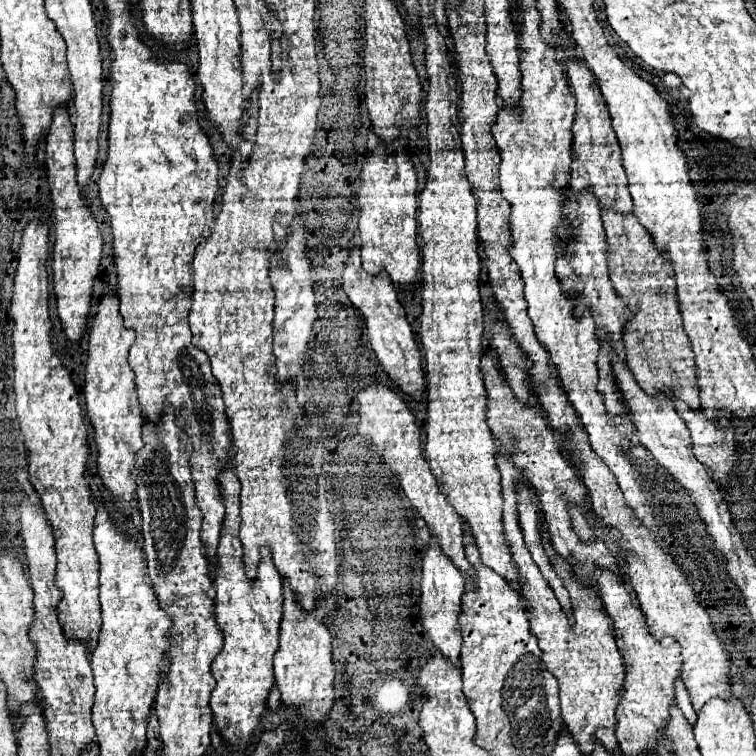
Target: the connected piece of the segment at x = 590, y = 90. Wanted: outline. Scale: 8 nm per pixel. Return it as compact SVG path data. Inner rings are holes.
M570 58L566 64L570 88L576 96L576 114L572 124L572 164L570 164L570 190L592 192L600 208L614 206L618 212L632 212L630 194L626 190L626 174L622 170L620 146L610 124L608 106L598 88L594 88L594 74L578 58Z

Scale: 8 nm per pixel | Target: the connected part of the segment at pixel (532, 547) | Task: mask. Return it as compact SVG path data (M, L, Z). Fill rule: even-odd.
M516 486L516 488L518 488L518 524L522 528L526 548L530 550L530 554L532 554L536 566L540 568L542 576L546 578L548 586L554 590L558 602L562 604L562 610L570 616L570 612L572 612L570 596L562 584L562 578L552 568L552 562L542 546L542 526L546 520L542 514L542 506L536 500L538 496L534 490L526 490L526 486Z

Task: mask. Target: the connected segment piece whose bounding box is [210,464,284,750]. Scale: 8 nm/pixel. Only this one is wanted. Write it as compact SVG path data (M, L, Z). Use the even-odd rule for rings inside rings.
M228 464L220 472L222 502L226 506L226 520L220 532L218 544L218 568L214 574L216 588L216 624L224 634L224 648L212 662L212 674L216 688L212 690L210 708L214 712L214 724L218 734L234 748L244 750L254 738L260 724L260 716L266 710L268 694L274 686L272 658L278 652L280 622L282 622L282 578L276 572L270 550L262 550L262 562L258 566L258 578L248 580L242 564L242 544L238 538L240 528L240 482Z

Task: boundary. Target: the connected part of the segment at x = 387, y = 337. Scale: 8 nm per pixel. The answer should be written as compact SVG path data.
M354 248L346 268L344 268L344 282L342 288L350 302L364 314L366 318L366 328L370 336L372 350L376 352L376 358L382 366L382 372L392 380L396 388L400 388L404 394L412 396L416 402L422 400L426 392L426 374L422 370L422 358L418 352L418 346L414 342L414 332L406 320L406 312L402 304L398 302L396 288L388 280L388 274L378 274L370 276L362 266L360 266L360 250Z

